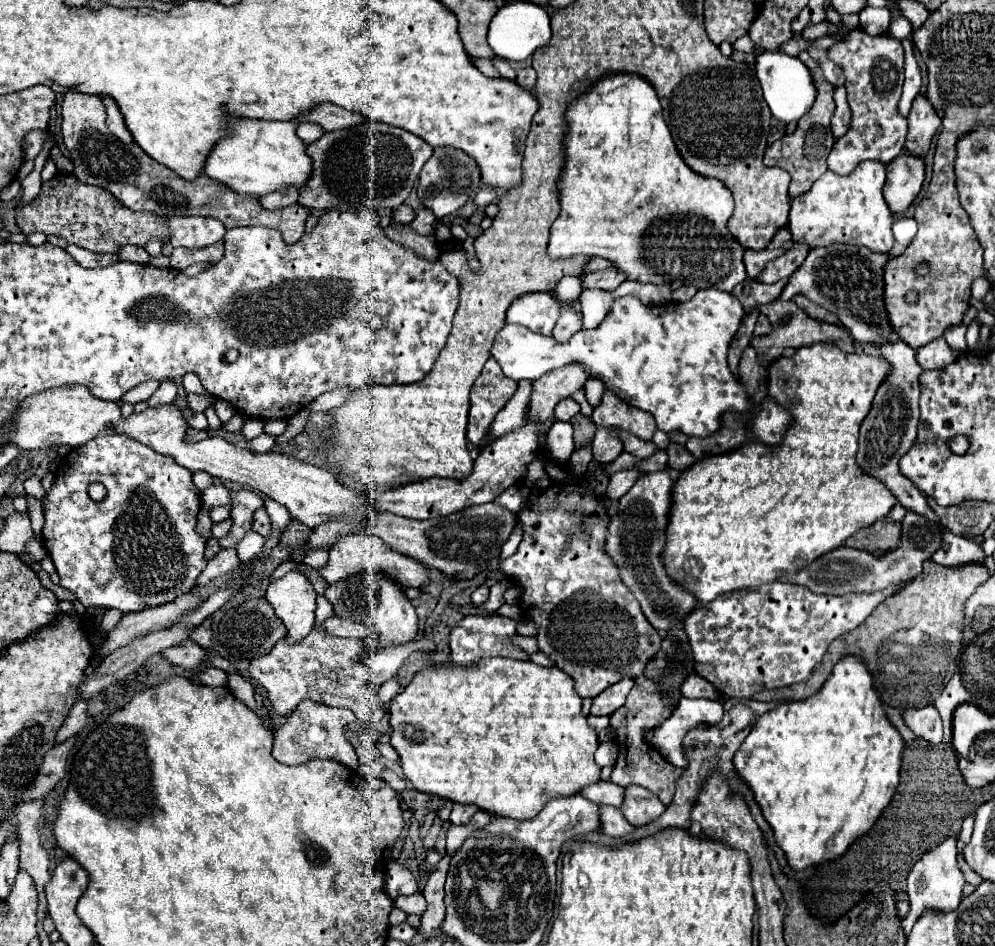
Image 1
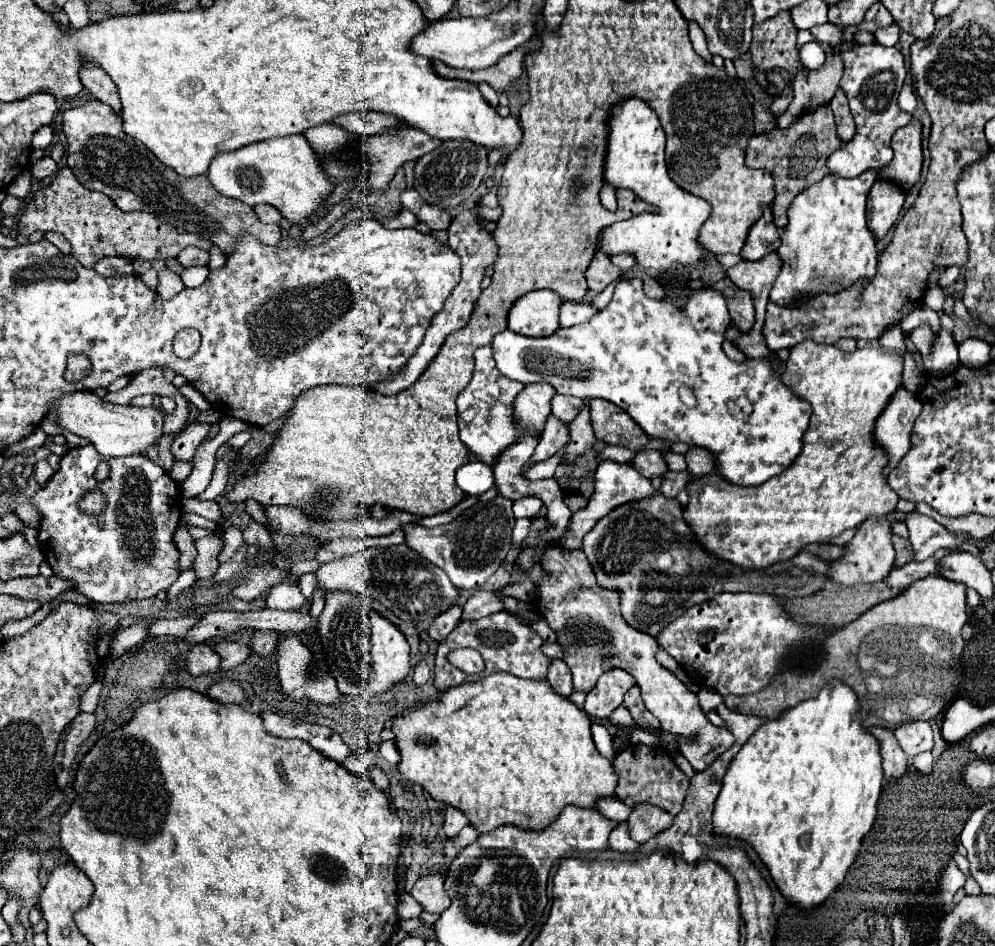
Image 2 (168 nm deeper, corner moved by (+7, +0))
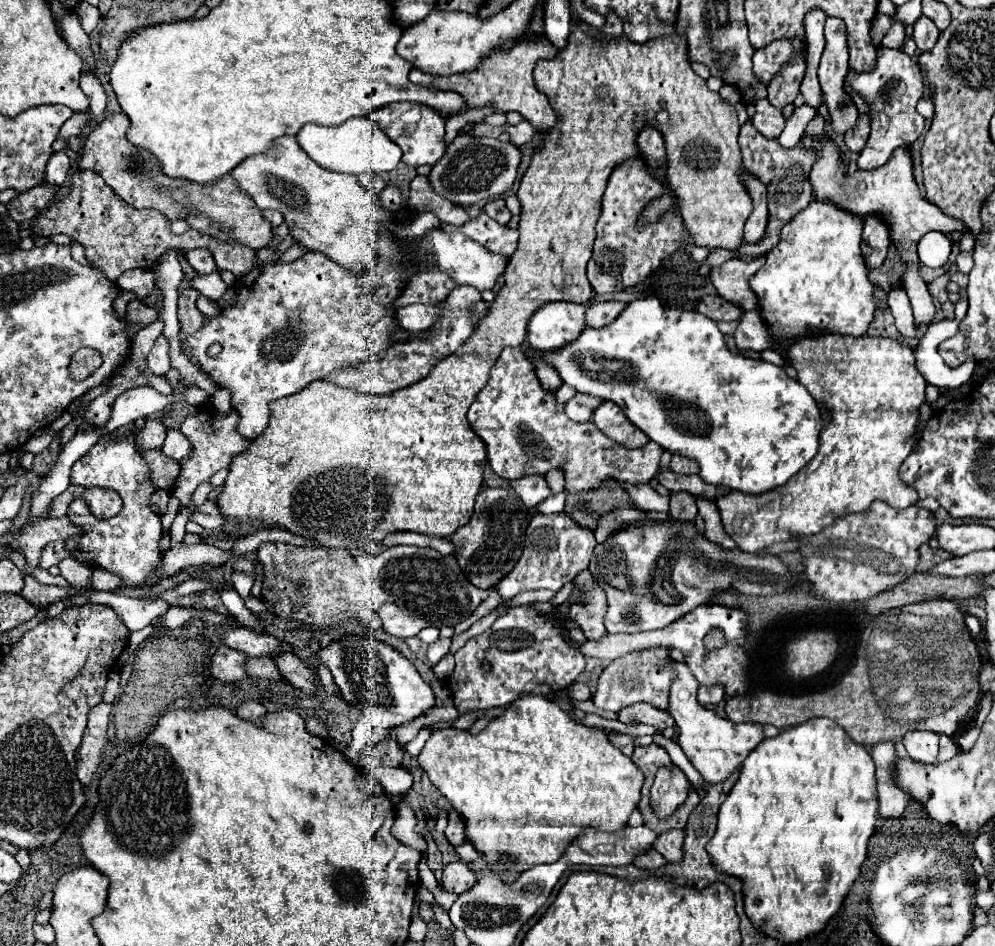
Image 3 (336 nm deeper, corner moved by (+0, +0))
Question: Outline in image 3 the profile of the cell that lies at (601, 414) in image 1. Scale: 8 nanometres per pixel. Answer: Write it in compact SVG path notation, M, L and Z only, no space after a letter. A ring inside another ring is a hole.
M602 401L598 409L592 413L592 423L612 441L618 445L624 445L626 449L638 449L644 447L650 439L632 423L628 423L628 417L616 403L612 401Z

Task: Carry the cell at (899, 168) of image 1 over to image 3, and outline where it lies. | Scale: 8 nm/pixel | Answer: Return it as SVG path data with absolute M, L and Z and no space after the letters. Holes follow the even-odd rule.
M868 215L864 221L864 257L868 259L868 267L880 267L886 259L888 253L888 245L890 245L890 227L888 223L880 217L880 215Z

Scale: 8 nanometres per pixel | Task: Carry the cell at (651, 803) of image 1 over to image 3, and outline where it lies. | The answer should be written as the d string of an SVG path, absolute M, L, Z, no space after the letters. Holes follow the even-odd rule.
M668 829L660 833L654 841L654 849L666 857L666 861L680 861L682 855L682 841L684 841L684 829Z

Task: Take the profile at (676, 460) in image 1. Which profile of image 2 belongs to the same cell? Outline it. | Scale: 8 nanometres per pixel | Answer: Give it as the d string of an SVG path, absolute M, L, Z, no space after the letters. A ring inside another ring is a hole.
M667 471L661 479L661 495L667 497L667 499L675 499L679 495L681 489L685 489L689 481L689 473L683 471L683 473L675 473L675 471Z

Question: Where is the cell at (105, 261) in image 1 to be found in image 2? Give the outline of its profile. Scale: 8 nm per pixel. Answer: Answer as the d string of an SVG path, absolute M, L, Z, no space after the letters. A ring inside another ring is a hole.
M103 257L97 261L95 271L103 277L109 275L133 275L133 261L127 257Z

